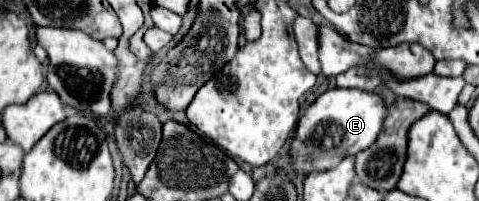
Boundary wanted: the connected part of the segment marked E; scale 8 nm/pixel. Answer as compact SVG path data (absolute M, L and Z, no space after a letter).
M330 89L322 93L298 121L296 137L292 141L294 169L300 173L310 173L318 169L332 169L346 155L356 155L358 151L370 147L382 125L386 121L386 103L374 91L362 89Z

